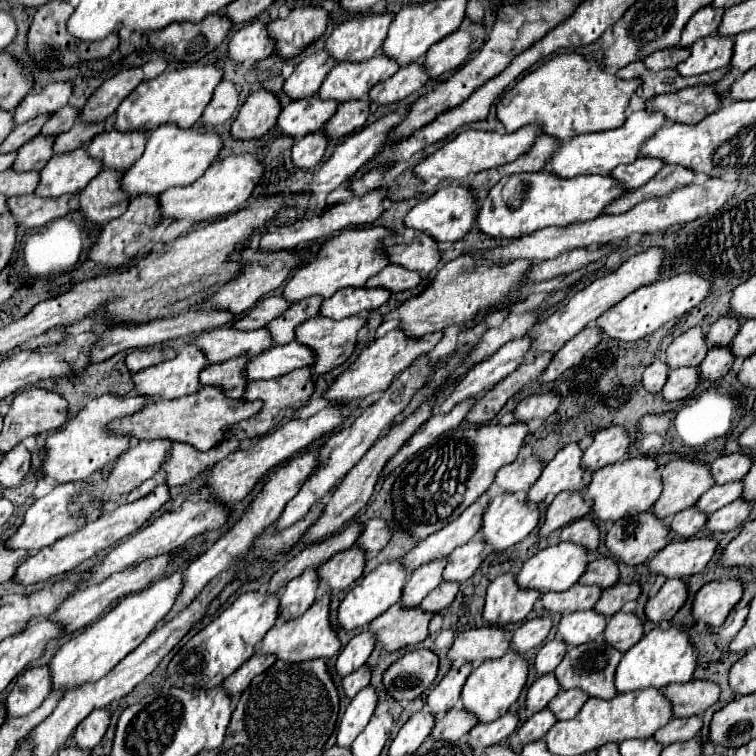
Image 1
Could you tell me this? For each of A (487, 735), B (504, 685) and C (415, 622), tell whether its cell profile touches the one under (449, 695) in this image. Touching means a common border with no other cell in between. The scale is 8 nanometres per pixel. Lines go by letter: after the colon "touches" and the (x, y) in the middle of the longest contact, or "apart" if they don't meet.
A: apart
B: touches (463, 685)
C: apart

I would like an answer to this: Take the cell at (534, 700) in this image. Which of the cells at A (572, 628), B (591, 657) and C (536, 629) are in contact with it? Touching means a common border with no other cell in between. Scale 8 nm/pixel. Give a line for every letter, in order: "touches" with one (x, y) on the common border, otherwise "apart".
A: apart
B: touches (556, 680)
C: apart

